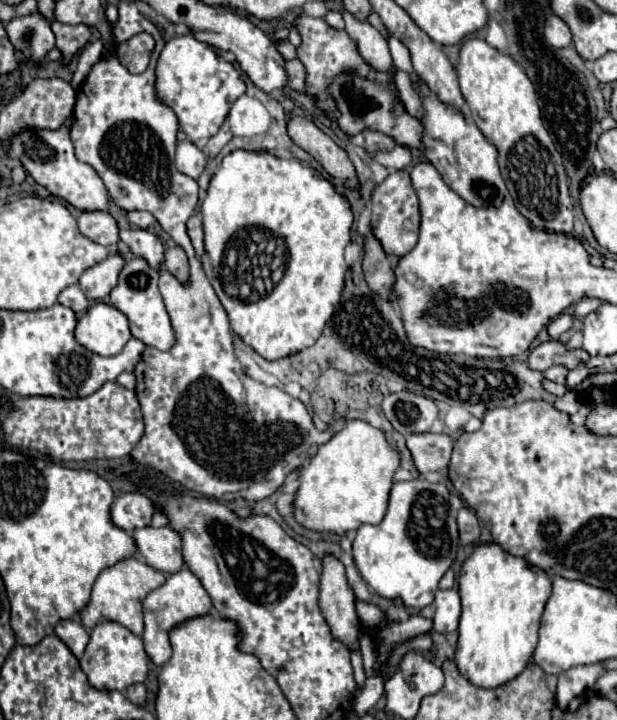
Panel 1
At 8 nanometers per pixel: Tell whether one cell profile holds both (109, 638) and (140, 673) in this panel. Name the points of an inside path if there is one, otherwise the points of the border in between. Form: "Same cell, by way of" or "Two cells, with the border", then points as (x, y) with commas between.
Same cell, by way of (122, 661), (140, 670)

